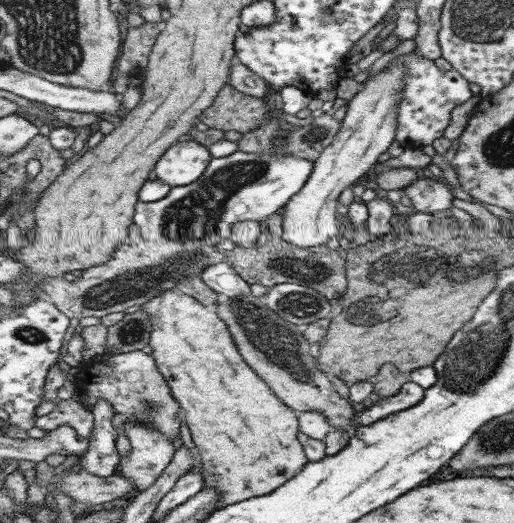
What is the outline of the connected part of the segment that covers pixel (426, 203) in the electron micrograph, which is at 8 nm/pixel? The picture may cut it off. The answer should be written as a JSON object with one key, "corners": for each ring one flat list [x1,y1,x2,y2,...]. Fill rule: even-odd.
{"corners":[[424,177,408,186,403,187,402,196,410,199,415,211,429,214,437,210,446,210,451,207,452,192,447,185,434,181,434,178]]}

